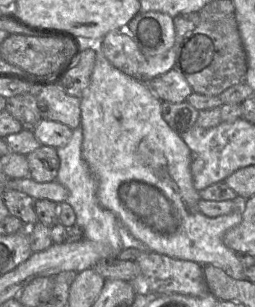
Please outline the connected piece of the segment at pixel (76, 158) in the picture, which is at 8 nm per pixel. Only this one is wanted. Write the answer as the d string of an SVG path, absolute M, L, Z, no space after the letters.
M79 126L73 130L70 141L61 147L56 148L60 159L60 166L56 181L68 190L66 202L73 208L76 215L76 223L82 228L84 238L100 242L110 246L114 251L120 253L124 248L137 248L141 251L149 248L133 237L131 233L120 224L116 215L103 208L97 199L97 183L87 163L82 157L83 130Z

